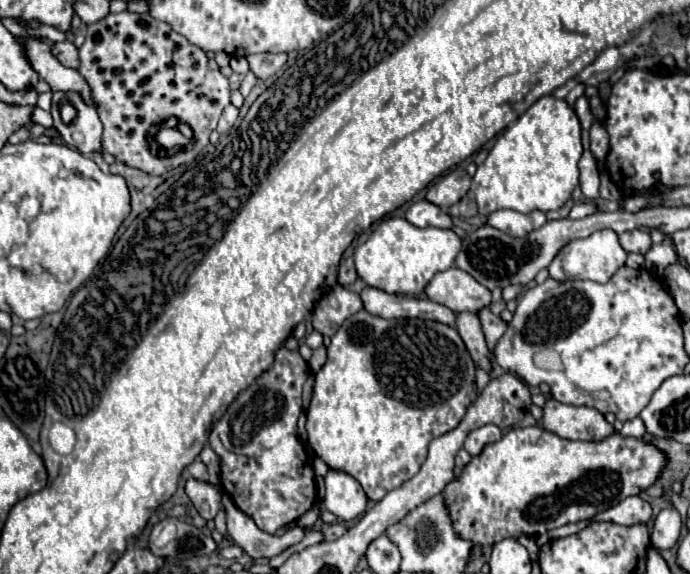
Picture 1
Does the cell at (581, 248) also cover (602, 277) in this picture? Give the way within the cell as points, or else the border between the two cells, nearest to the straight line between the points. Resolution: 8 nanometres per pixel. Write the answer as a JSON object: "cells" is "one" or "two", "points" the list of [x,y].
{"cells":"one","points":[[595,259]]}

